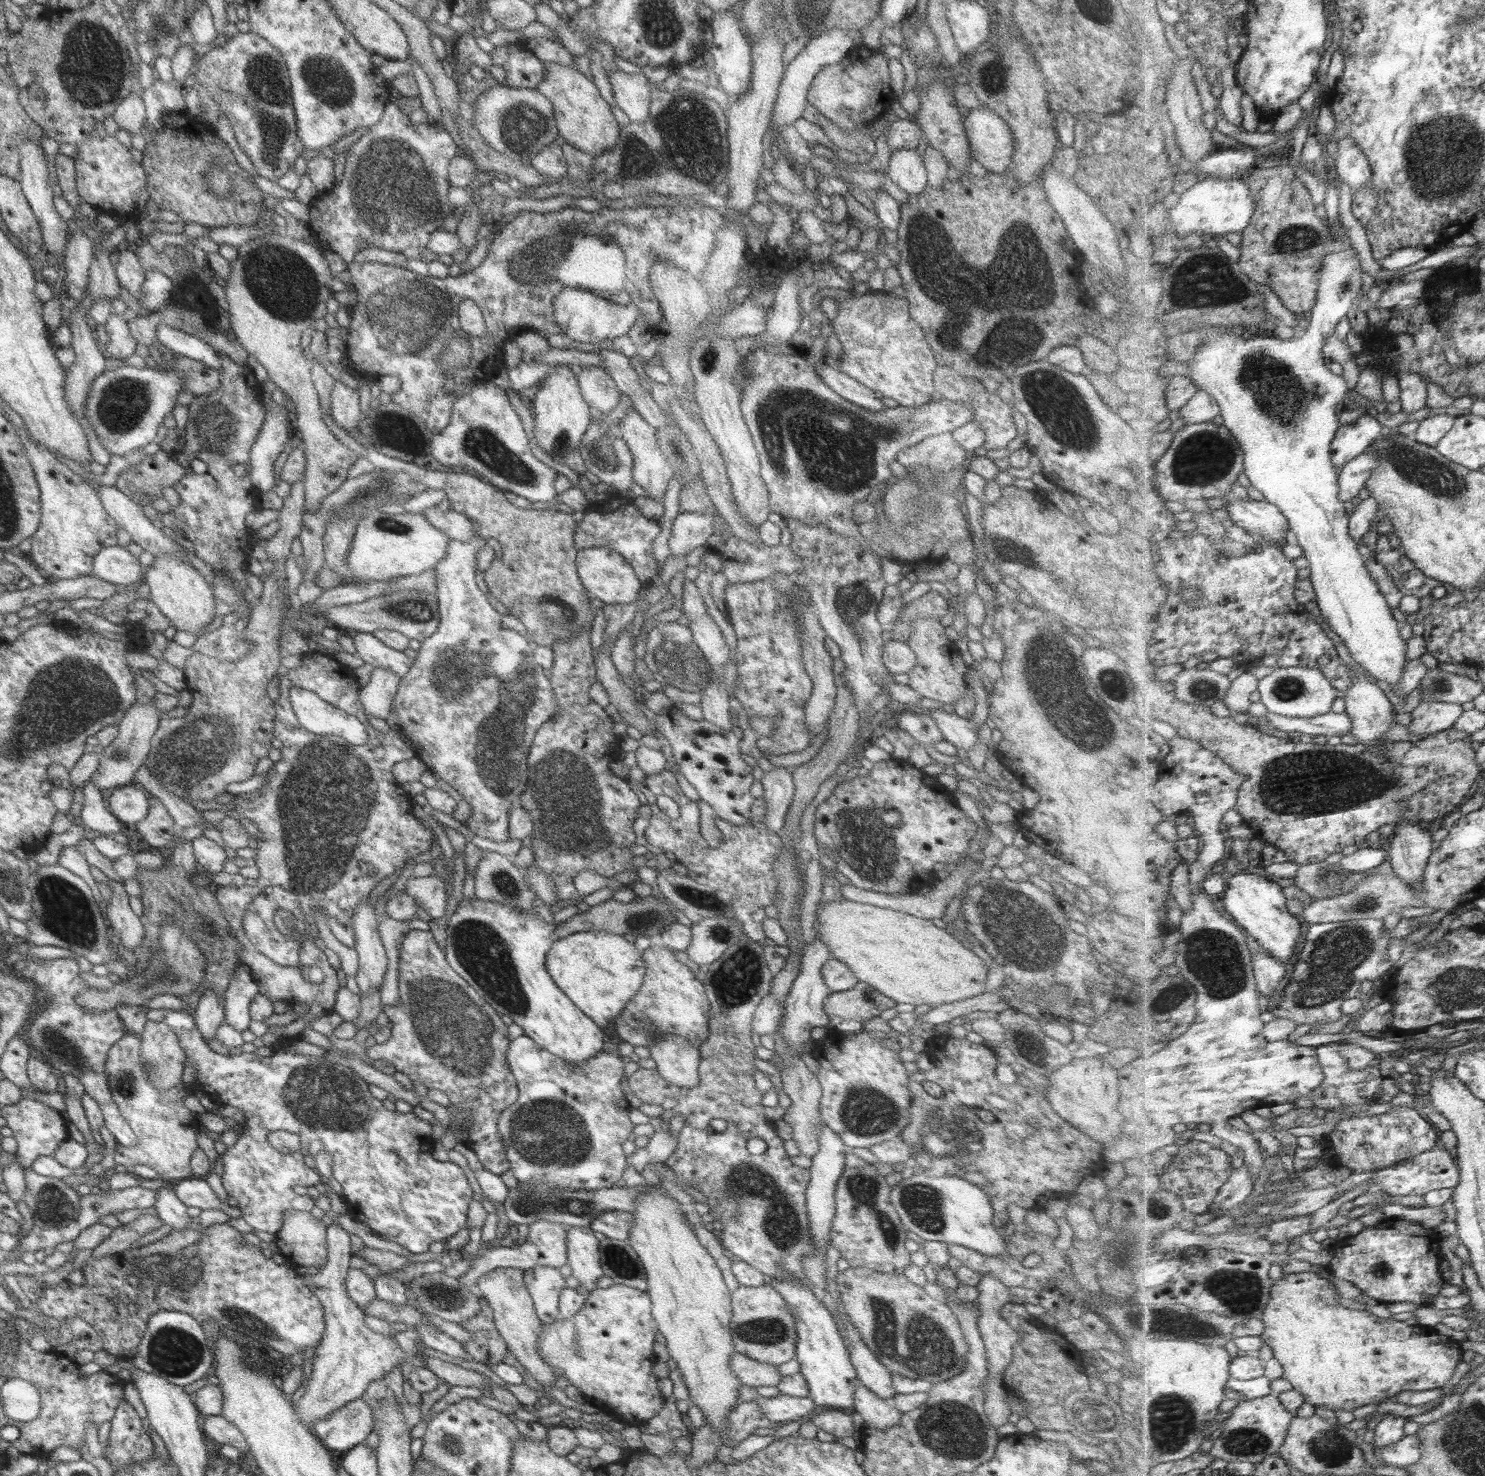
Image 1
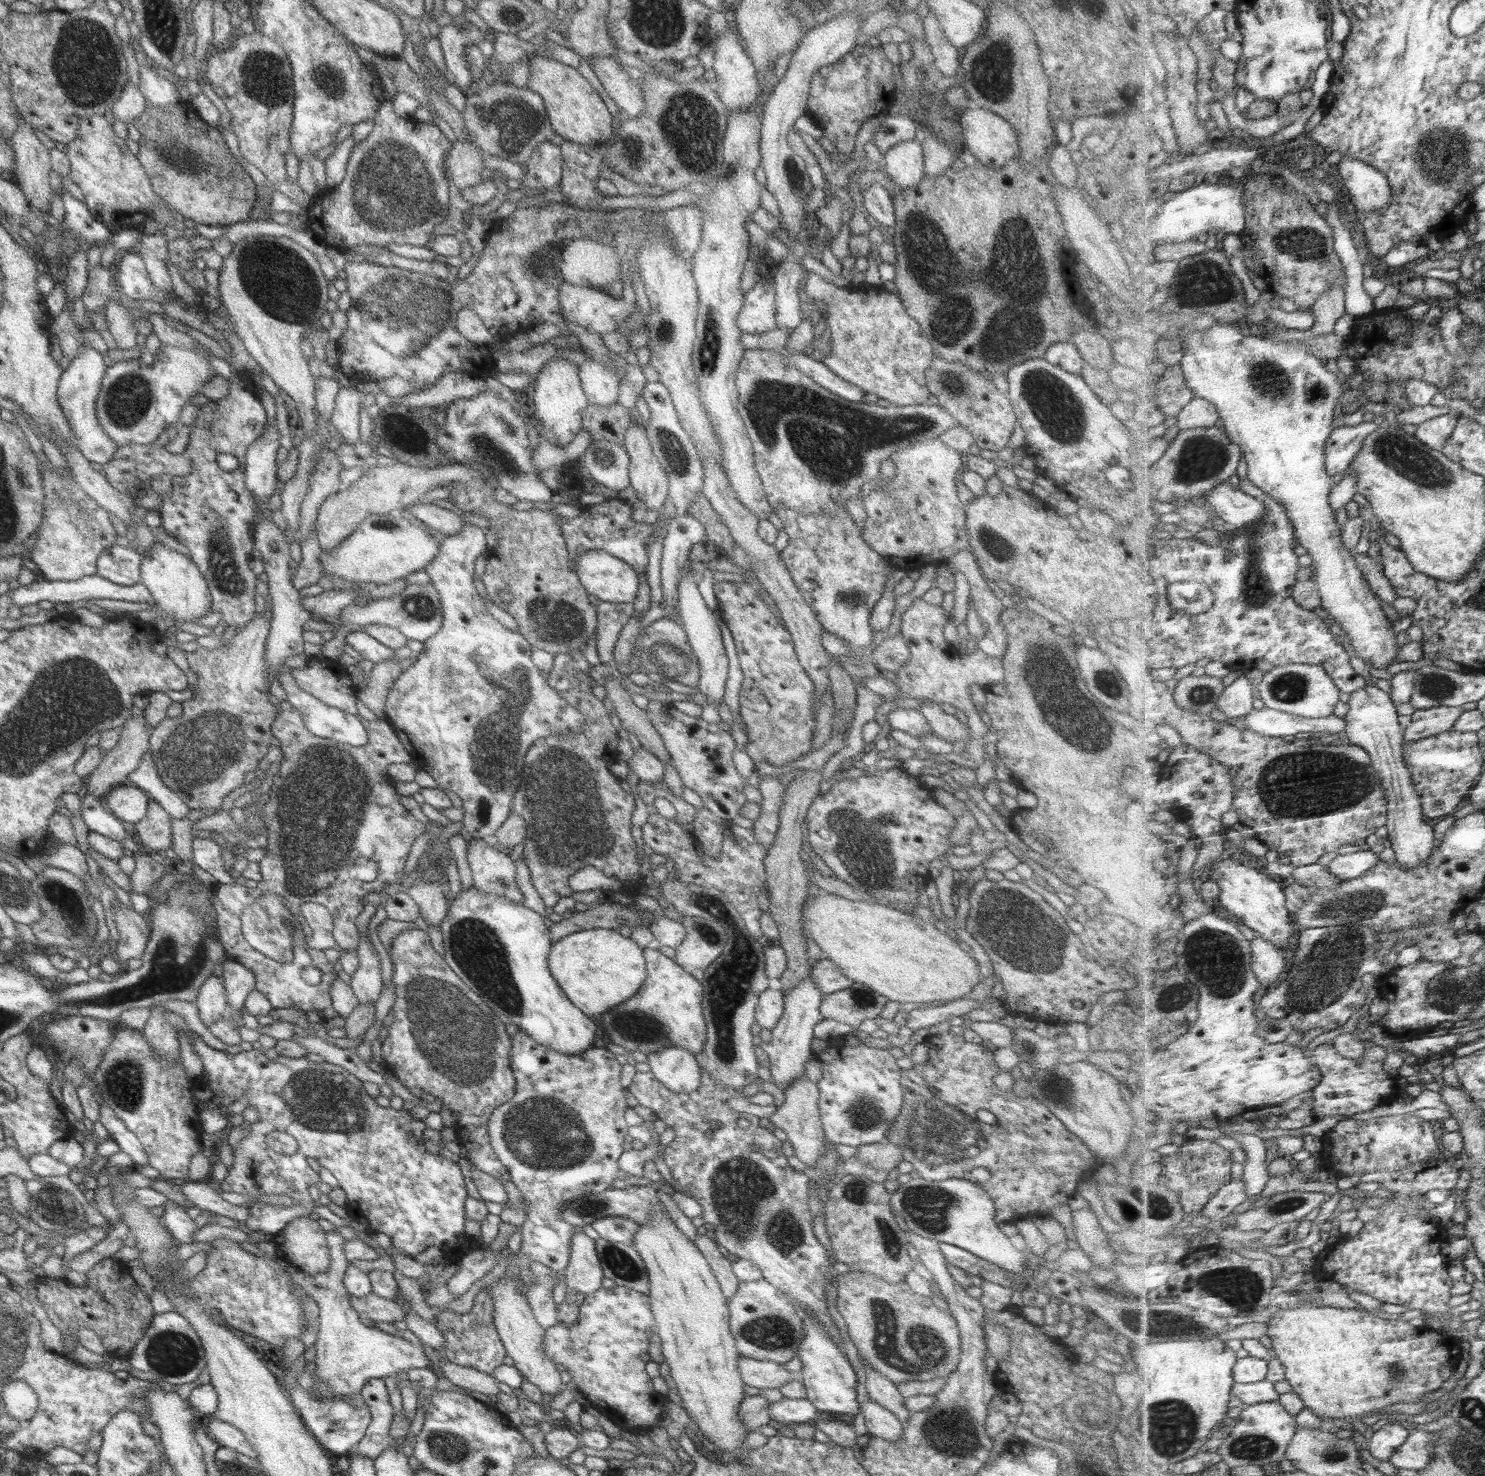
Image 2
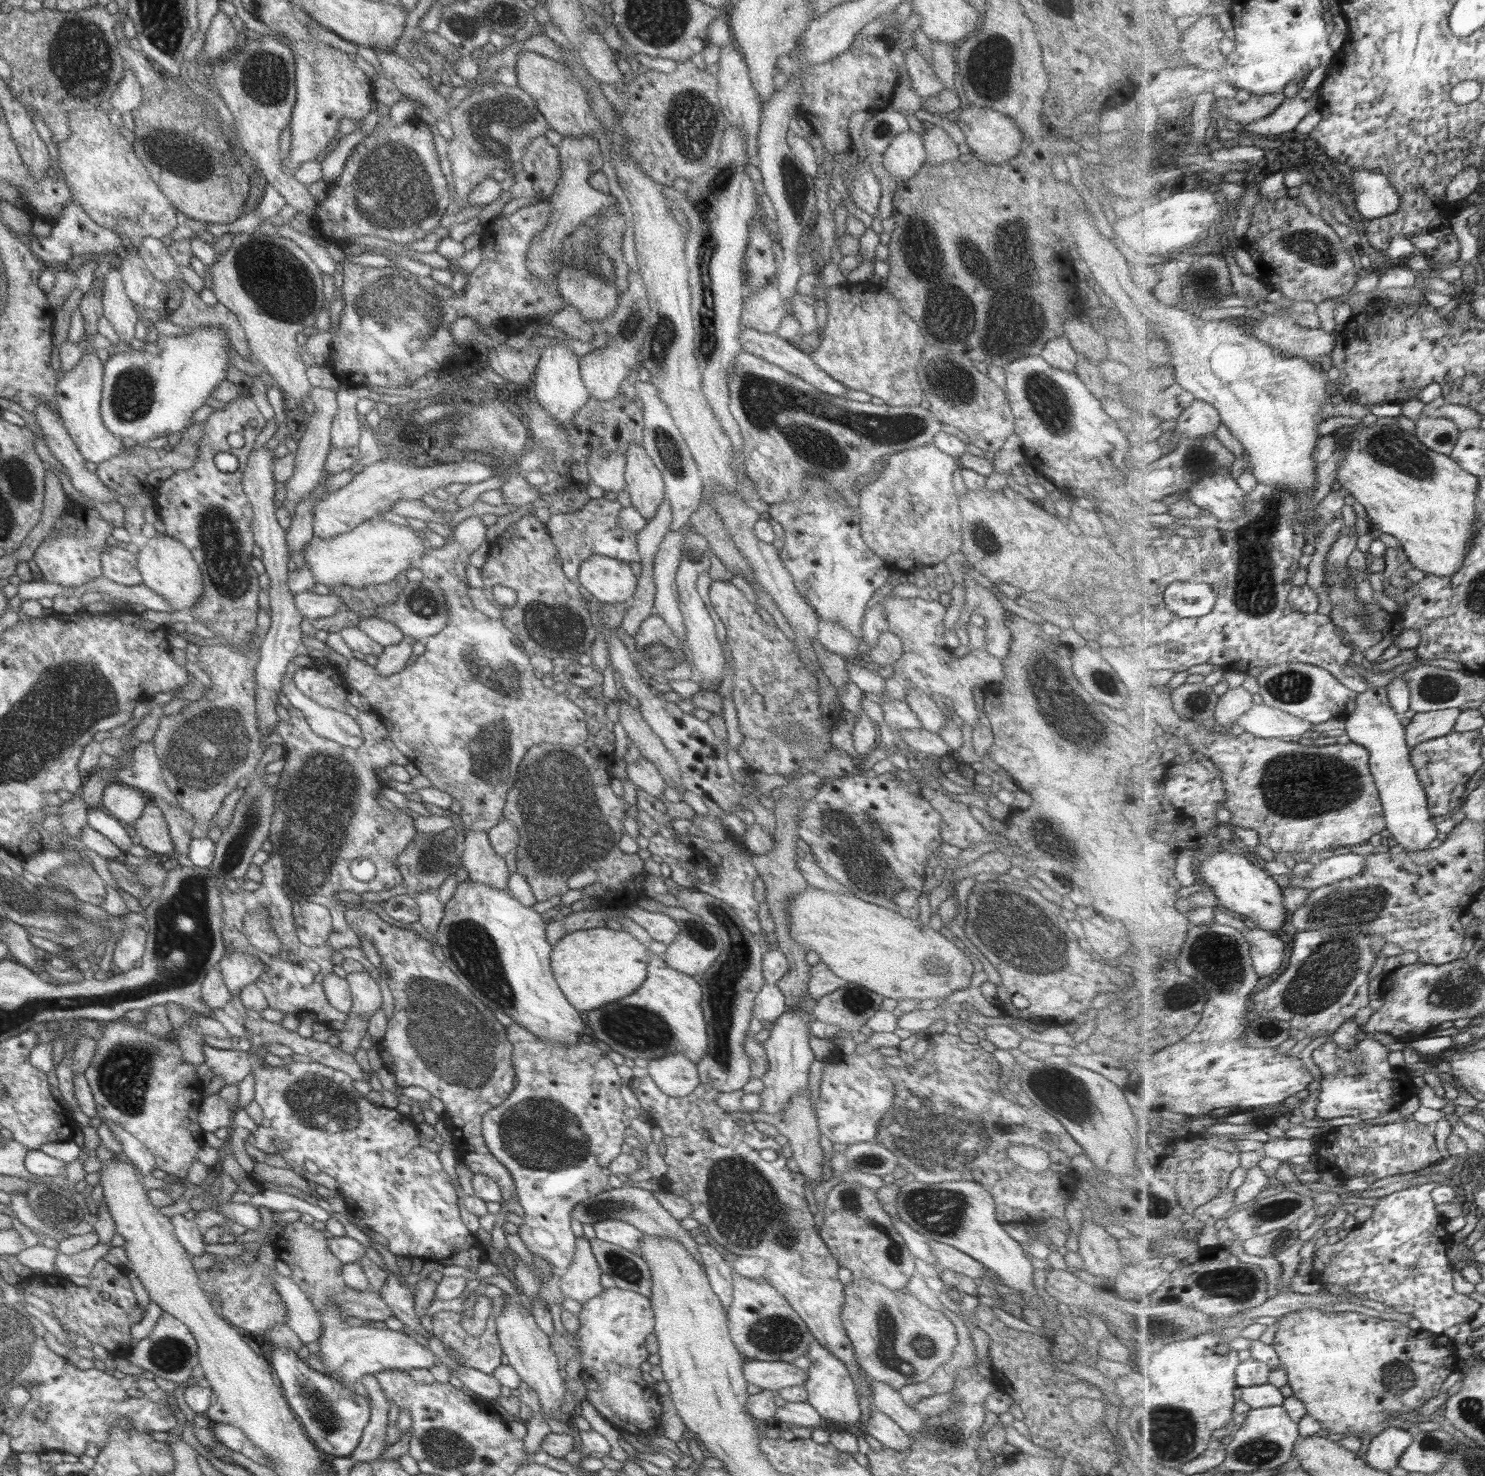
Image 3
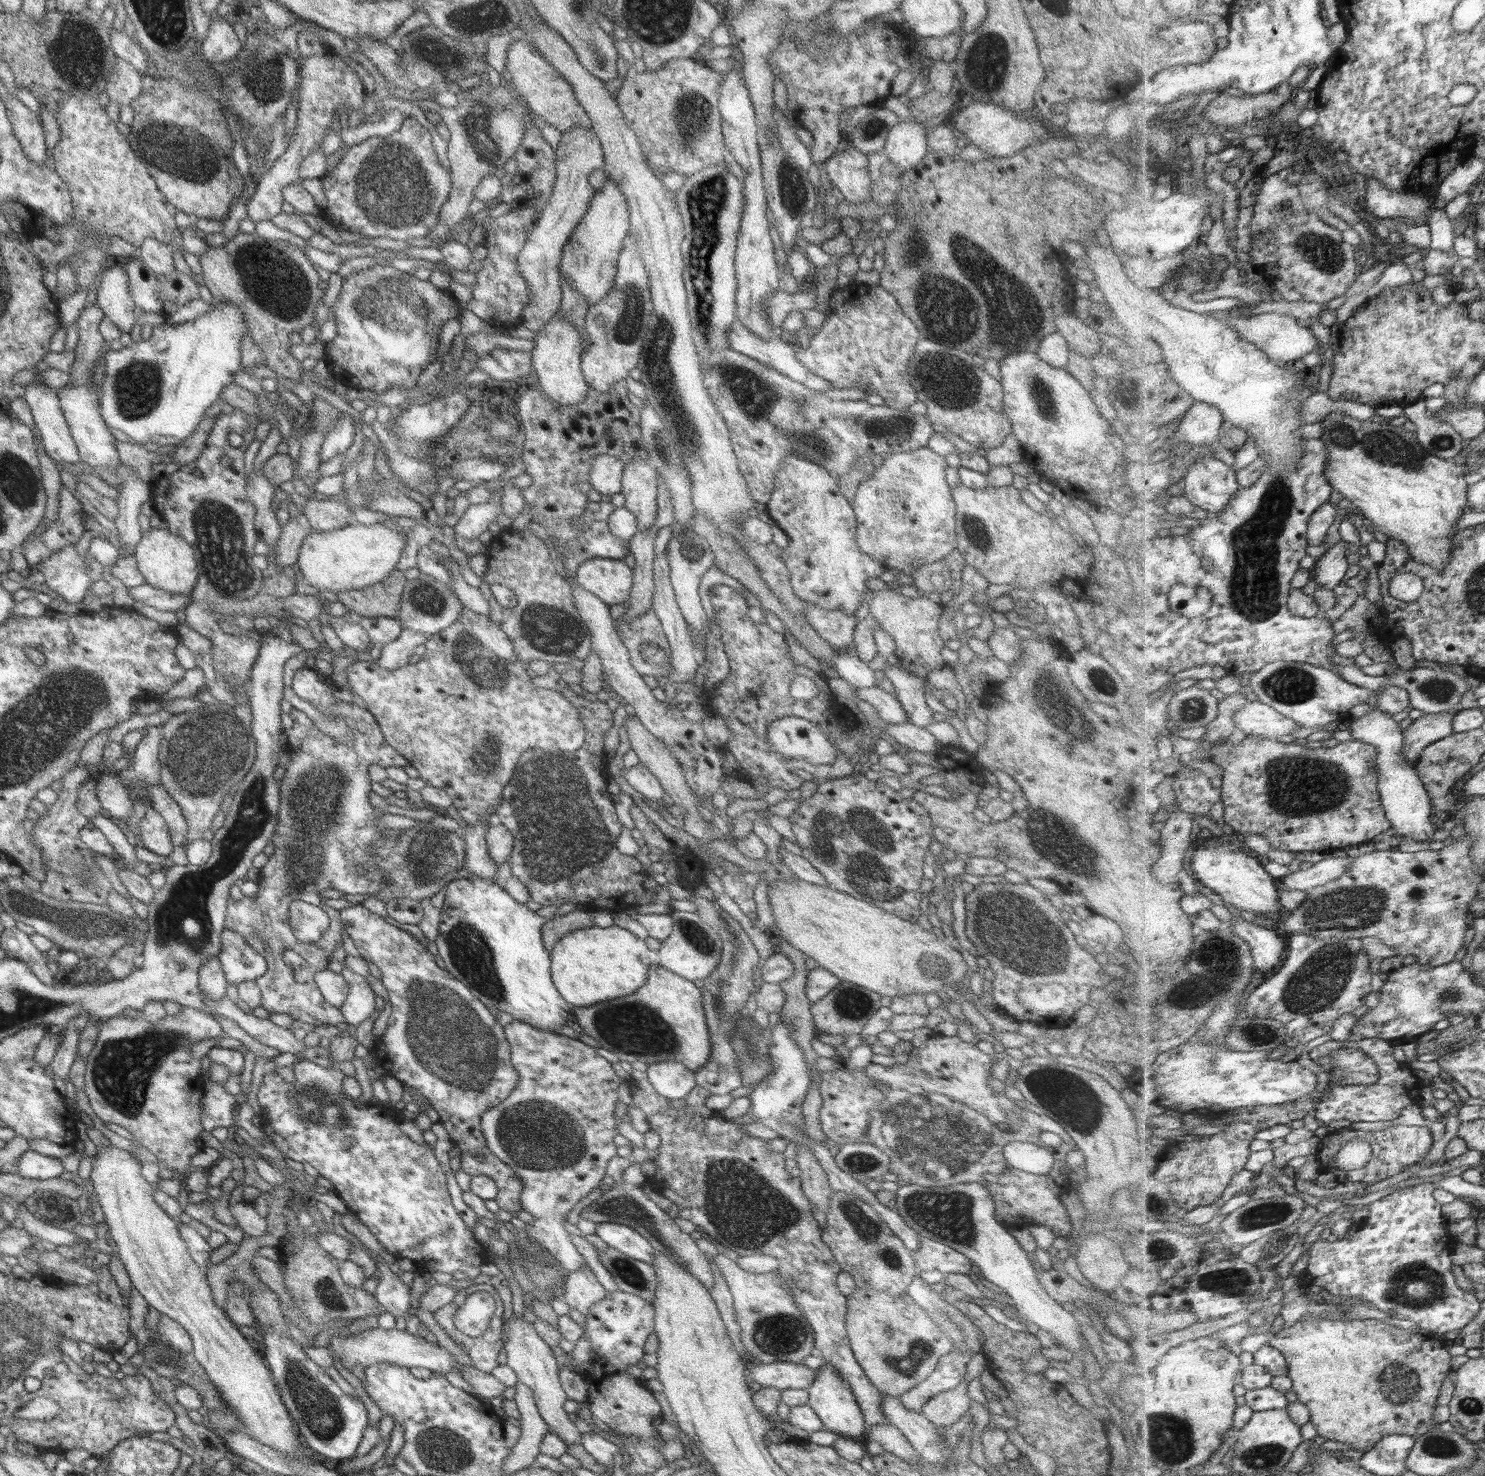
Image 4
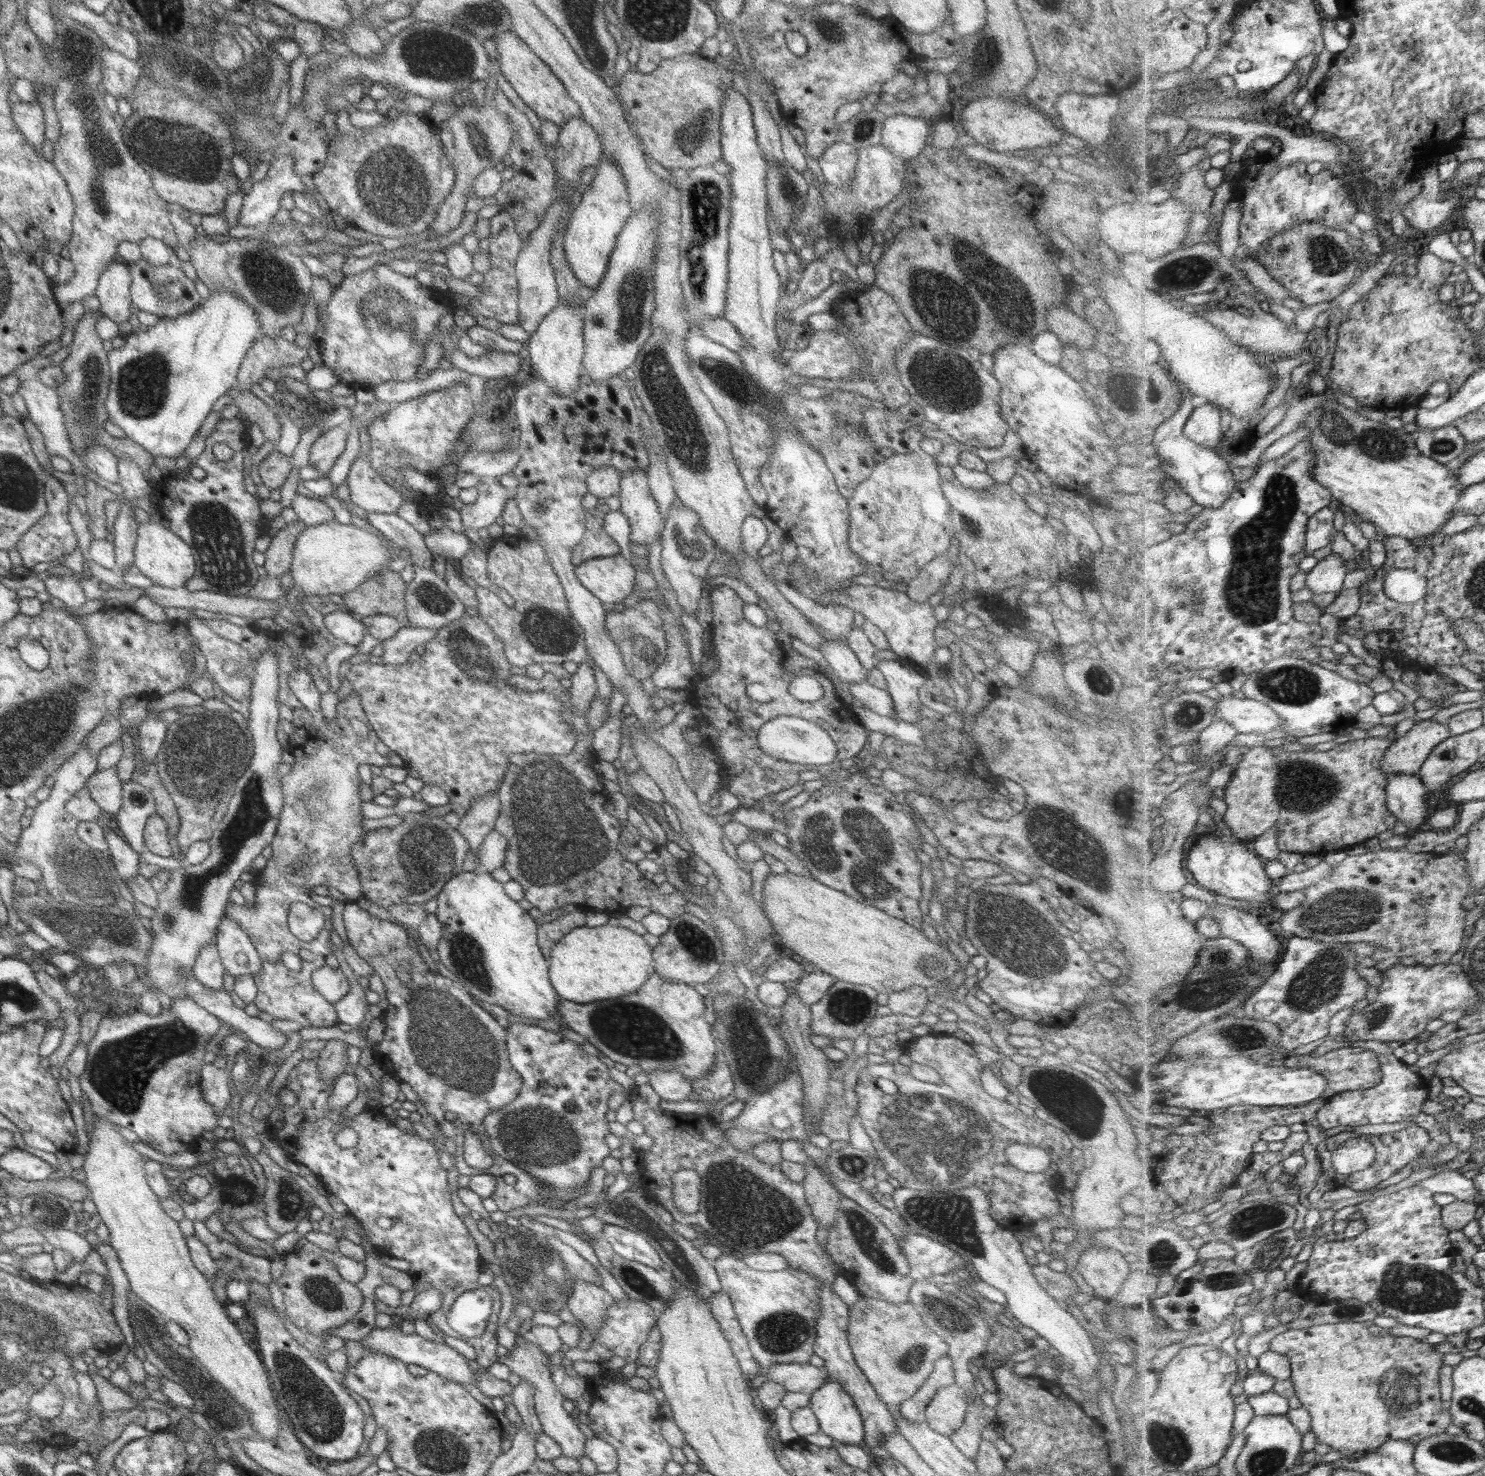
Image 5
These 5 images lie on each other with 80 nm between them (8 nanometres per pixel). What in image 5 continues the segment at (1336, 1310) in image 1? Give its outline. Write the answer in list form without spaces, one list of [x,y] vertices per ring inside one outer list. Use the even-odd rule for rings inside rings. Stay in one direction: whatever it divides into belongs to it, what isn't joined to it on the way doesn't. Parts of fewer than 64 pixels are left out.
[[[1372,1321],[1333,1323],[1310,1326],[1308,1329],[1287,1329],[1273,1337],[1269,1342],[1269,1348],[1278,1353],[1283,1353],[1289,1357],[1292,1366],[1292,1380],[1296,1388],[1296,1396],[1303,1406],[1312,1414],[1312,1431],[1318,1436],[1319,1442],[1329,1445],[1333,1450],[1338,1450],[1342,1454],[1353,1459],[1361,1458],[1366,1454],[1375,1452],[1381,1448],[1388,1440],[1408,1440],[1419,1445],[1429,1436],[1440,1435],[1446,1432],[1447,1426],[1453,1424],[1454,1418],[1450,1411],[1443,1409],[1441,1400],[1441,1368],[1445,1366],[1443,1353],[1435,1350],[1434,1344],[1428,1344],[1421,1340],[1409,1336],[1393,1336],[1388,1328],[1381,1328]]]

